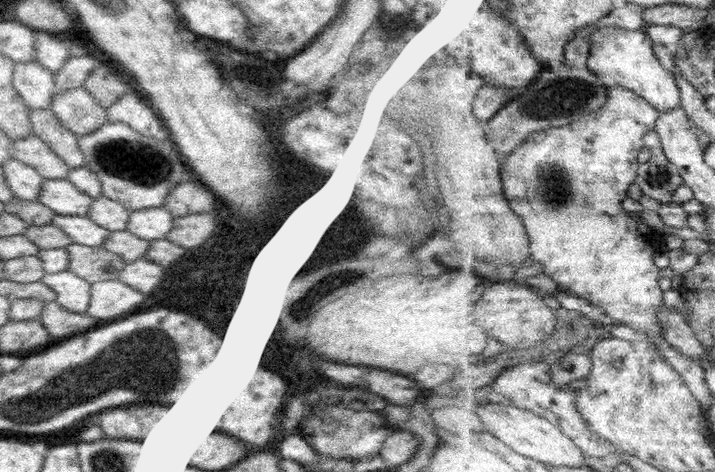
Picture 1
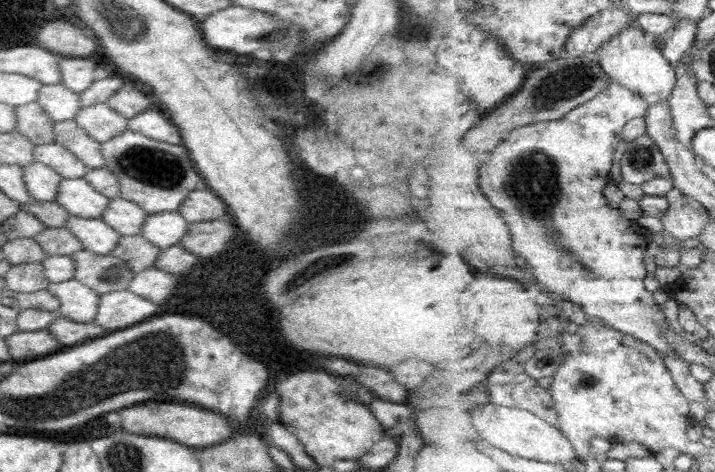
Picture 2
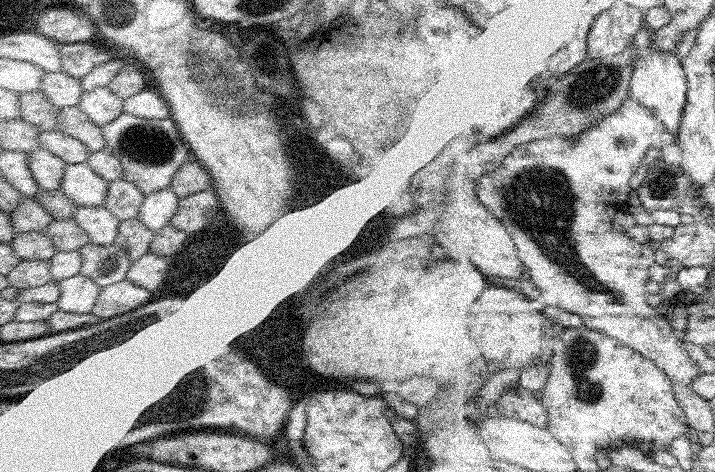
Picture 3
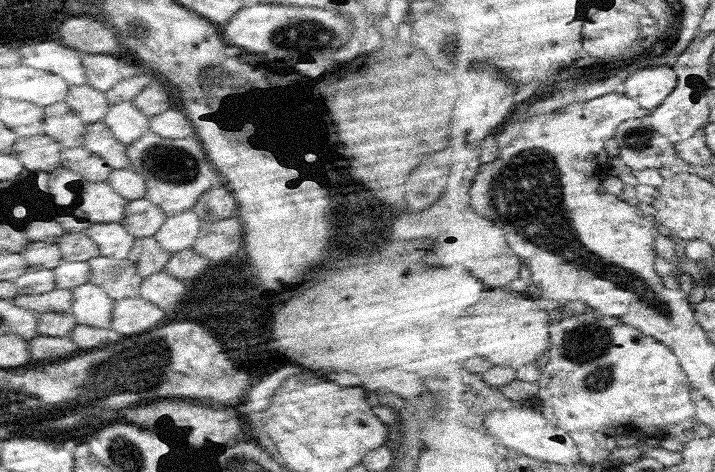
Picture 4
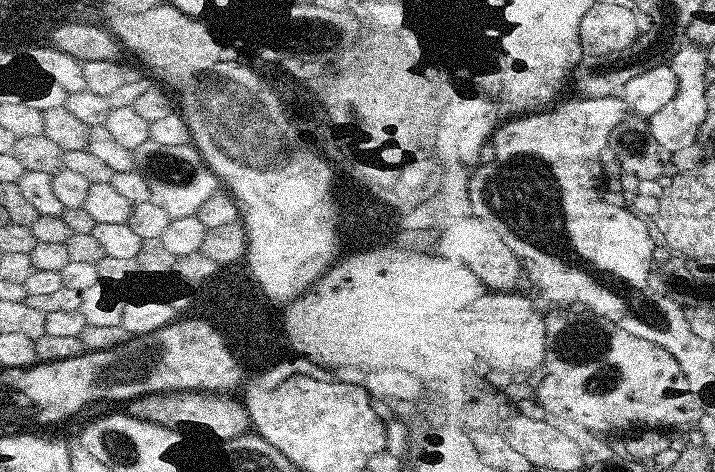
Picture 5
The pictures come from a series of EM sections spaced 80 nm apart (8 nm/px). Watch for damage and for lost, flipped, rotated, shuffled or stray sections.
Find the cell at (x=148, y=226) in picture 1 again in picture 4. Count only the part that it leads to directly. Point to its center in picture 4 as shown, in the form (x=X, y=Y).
(x=176, y=233)

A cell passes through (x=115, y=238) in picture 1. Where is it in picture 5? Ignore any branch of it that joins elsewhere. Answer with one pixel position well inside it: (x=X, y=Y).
(x=153, y=260)

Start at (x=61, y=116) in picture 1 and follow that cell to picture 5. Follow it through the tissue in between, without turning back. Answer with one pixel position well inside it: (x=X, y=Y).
(x=128, y=131)

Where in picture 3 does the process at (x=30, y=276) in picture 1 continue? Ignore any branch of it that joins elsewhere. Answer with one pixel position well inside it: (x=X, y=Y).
(x=25, y=274)

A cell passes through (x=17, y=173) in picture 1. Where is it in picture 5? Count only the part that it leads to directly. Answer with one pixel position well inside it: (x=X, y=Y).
(x=69, y=188)

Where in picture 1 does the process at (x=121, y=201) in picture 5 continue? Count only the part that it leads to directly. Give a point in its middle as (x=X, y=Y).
(x=62, y=199)

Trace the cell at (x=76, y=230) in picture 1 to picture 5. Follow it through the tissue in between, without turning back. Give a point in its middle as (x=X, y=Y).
(x=118, y=242)

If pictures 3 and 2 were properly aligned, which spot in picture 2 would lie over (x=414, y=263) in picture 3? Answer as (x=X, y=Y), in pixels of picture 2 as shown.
(x=401, y=257)

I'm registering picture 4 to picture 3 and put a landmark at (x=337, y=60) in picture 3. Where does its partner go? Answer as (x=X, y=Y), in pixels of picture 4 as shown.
(x=368, y=95)

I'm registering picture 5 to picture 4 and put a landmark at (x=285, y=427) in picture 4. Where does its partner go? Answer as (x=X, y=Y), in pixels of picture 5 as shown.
(x=291, y=423)

